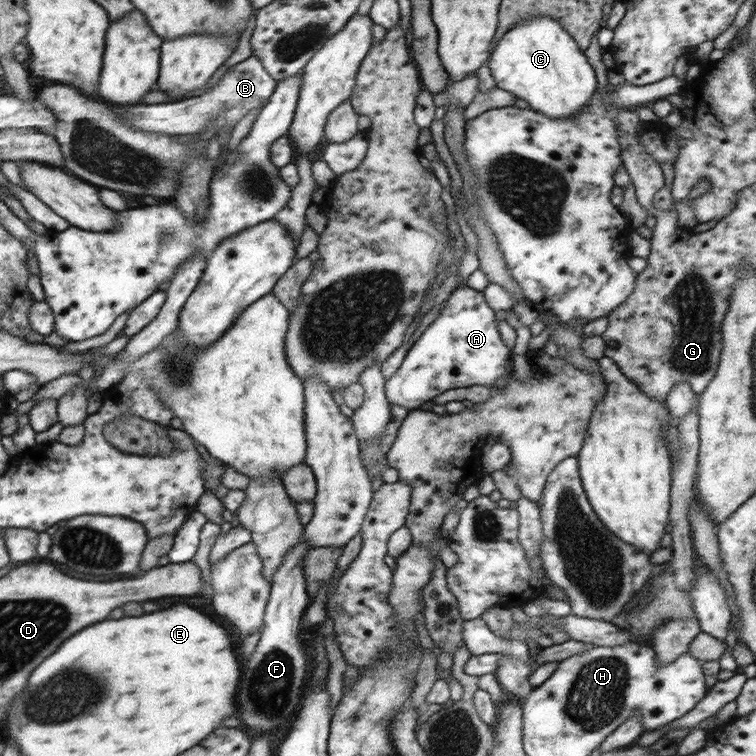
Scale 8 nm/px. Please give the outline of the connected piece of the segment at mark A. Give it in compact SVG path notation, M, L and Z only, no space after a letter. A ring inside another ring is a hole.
M468 286L453 290L444 309L412 344L396 373L385 381L389 404L411 411L452 388L480 384L490 389L505 384L513 376L512 351L502 341L494 316L482 291Z

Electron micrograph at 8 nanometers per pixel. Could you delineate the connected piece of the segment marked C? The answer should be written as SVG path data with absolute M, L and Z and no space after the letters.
M544 14L520 21L504 33L491 49L491 57L486 65L491 70L496 87L526 100L528 108L554 118L572 117L580 113L586 107L588 99L597 92L597 76L584 51L578 47L574 37L558 23L558 20Z

